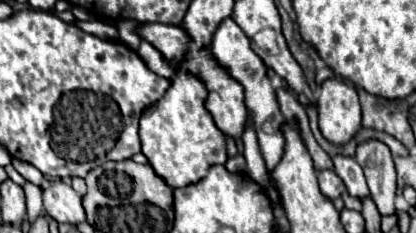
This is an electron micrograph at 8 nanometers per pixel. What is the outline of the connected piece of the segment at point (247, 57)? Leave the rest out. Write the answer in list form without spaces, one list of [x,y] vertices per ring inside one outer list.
[[[232,18],[222,20],[222,24],[218,26],[218,32],[214,32],[212,54],[244,86],[244,100],[246,100],[246,106],[248,106],[250,116],[254,120],[254,128],[256,128],[258,142],[260,142],[260,152],[266,160],[268,170],[272,170],[278,164],[278,160],[282,156],[282,150],[284,150],[284,138],[282,138],[282,132],[280,132],[280,124],[284,120],[282,120],[282,112],[280,112],[278,102],[276,102],[274,88],[272,88],[272,84],[266,76],[266,64],[252,50],[250,38],[242,32],[242,28],[238,28],[238,24]]]

